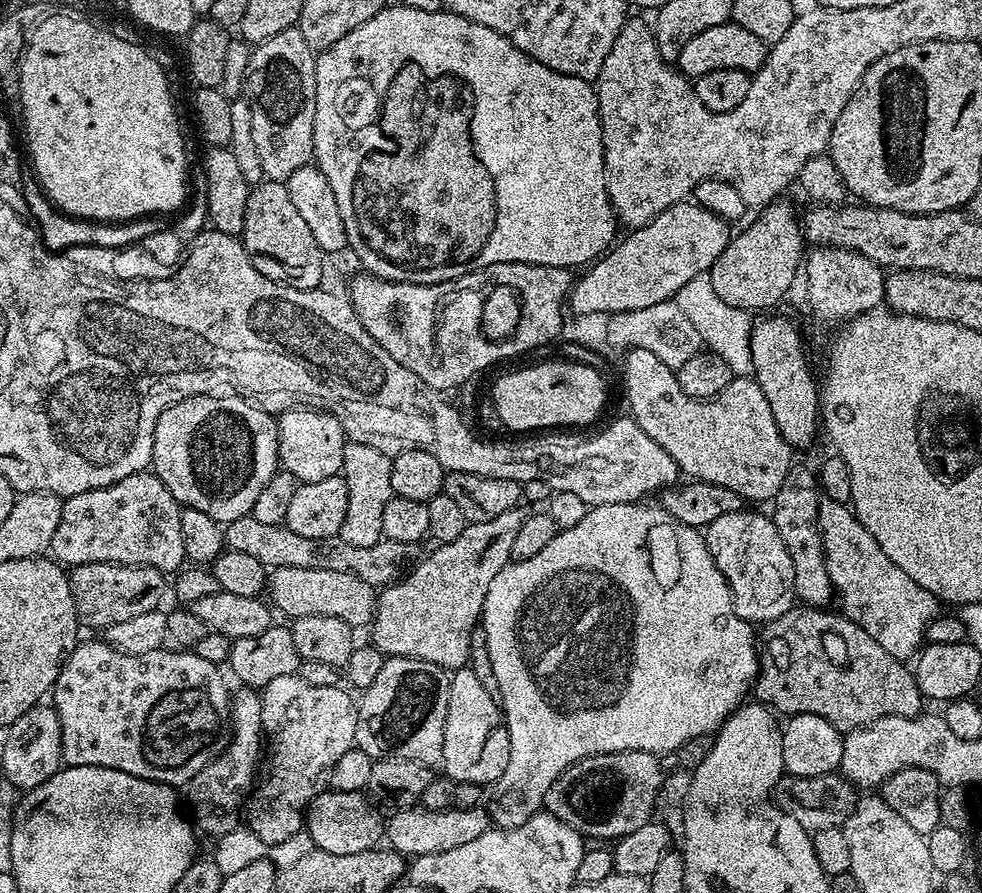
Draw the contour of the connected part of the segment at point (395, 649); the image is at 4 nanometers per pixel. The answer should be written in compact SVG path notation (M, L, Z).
M517 506L499 514L490 521L469 523L454 542L446 542L433 547L433 552L425 560L420 560L408 576L401 575L395 582L387 585L388 594L382 602L382 612L375 612L372 620L378 620L378 628L370 628L371 643L379 652L389 656L409 656L422 662L434 662L439 668L455 670L469 663L470 640L476 627L481 623L486 602L486 590L490 590L490 582L510 562L514 538L526 515L525 509Z

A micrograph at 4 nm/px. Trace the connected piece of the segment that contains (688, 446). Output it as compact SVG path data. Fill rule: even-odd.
M631 349L624 360L624 392L628 395L628 408L631 419L635 420L670 458L679 466L685 477L714 482L714 486L726 486L726 490L734 490L734 494L743 496L745 501L771 501L782 486L782 478L786 478L794 463L794 450L782 438L778 426L774 426L774 414L770 414L770 402L766 402L766 394L758 386L755 378L740 374L732 379L730 386L723 388L712 399L696 400L683 393L675 371L662 362L662 358L650 354L650 350Z

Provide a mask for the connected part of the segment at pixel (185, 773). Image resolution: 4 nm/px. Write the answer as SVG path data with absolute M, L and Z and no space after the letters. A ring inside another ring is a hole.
M103 639L88 640L77 643L76 649L68 655L68 661L60 669L56 684L50 693L51 707L55 708L58 722L62 726L62 760L67 767L74 766L102 766L122 770L126 774L134 774L138 778L153 780L159 784L173 786L188 786L195 775L198 774L208 763L215 759L225 750L230 739L230 723L228 704L228 688L220 677L220 672L204 656L199 656L196 650L173 650L165 646L158 650L150 650L150 654L126 654L120 652Z

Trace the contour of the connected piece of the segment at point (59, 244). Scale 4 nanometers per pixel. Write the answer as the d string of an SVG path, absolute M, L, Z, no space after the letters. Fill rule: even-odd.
M35 178L26 180L23 181L22 191L24 200L28 204L28 212L39 231L44 247L57 254L63 253L65 251L63 248L83 248L83 250L89 250L92 247L127 248L129 245L139 245L148 236L154 235L156 232L162 232L166 228L166 223L164 223L166 216L163 212L152 212L148 216L123 222L101 222L69 216L61 212L48 199L44 189L40 187L39 180Z

